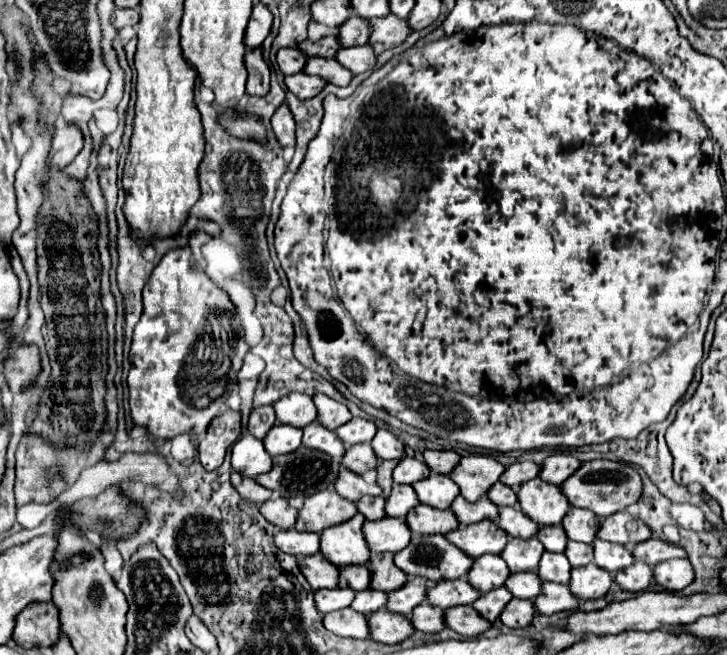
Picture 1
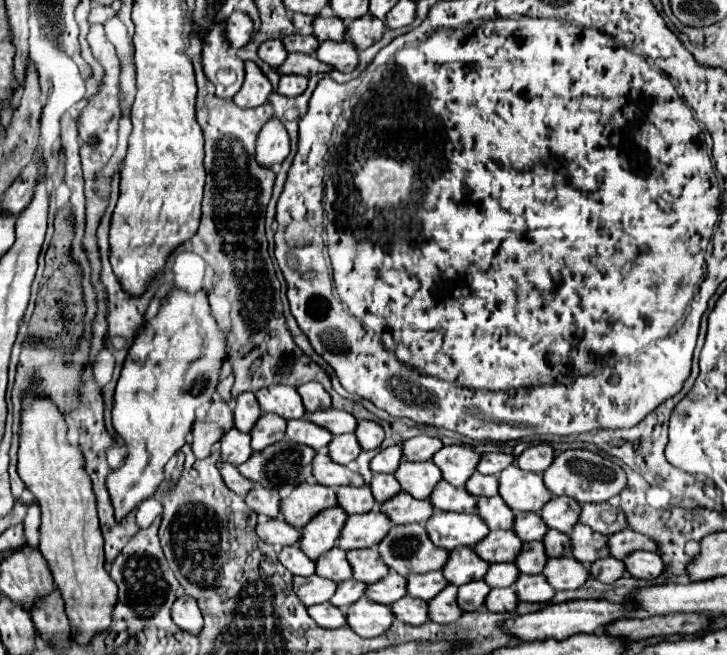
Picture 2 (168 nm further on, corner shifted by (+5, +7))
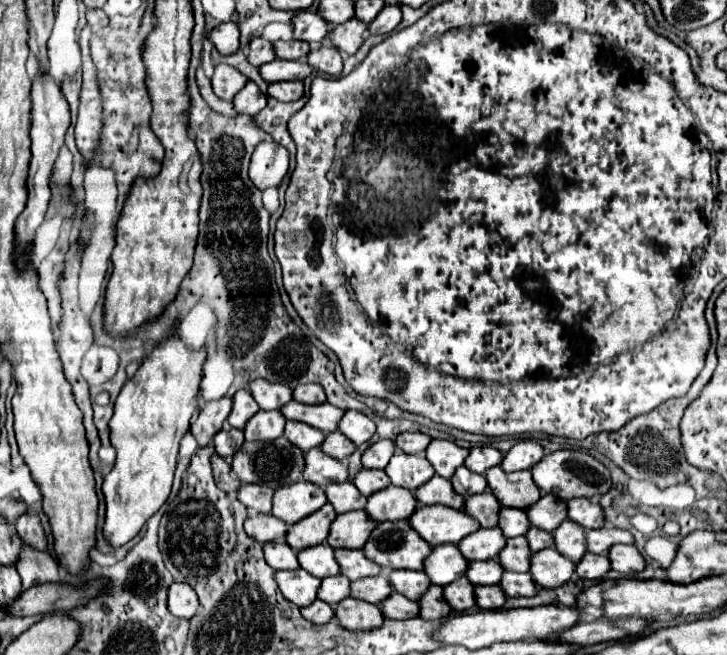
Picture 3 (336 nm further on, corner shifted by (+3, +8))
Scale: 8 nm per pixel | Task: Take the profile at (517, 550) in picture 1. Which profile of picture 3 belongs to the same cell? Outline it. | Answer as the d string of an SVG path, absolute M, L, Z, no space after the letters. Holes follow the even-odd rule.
M480 528L478 532L474 532L472 536L466 536L458 548L464 556L468 556L468 560L490 560L496 558L502 548L506 544L504 534L500 532L500 528Z

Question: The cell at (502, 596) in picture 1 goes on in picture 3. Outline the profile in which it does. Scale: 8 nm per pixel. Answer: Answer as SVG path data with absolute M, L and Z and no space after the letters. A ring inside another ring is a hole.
M460 576L460 580L454 580L452 584L444 586L444 598L456 612L470 610L476 606L474 584L466 576Z

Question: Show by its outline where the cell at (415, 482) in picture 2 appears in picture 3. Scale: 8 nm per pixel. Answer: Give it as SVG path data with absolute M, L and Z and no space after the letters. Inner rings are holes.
M396 452L384 472L390 476L394 486L402 486L408 490L418 490L436 474L424 454L408 456L404 452Z

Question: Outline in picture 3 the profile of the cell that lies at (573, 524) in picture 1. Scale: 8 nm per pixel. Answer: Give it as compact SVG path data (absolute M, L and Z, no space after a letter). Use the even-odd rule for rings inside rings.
M542 496L542 500L526 508L526 512L532 526L544 528L546 532L554 532L568 518L568 506L558 496Z

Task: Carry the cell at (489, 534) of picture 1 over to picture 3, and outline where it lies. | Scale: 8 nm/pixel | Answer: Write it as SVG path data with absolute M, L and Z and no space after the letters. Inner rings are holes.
M418 506L416 512L410 516L412 528L430 544L458 544L468 534L480 530L480 524L468 516L466 512L448 508L448 506Z

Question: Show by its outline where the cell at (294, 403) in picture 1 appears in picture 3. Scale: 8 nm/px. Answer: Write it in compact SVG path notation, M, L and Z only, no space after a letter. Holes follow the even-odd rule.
M254 380L250 384L250 392L262 410L282 408L292 400L292 388L286 384L274 384L268 380Z

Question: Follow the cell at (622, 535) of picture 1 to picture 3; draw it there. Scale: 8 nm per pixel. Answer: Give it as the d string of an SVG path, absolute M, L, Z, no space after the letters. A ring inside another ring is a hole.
M588 498L568 500L566 504L568 504L568 518L570 520L582 524L588 530L604 526L604 510L600 508L600 504L594 504Z

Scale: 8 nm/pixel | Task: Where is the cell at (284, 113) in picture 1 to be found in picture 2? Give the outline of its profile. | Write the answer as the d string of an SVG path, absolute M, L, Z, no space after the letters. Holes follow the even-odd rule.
M274 117L270 119L256 141L256 161L262 167L272 169L274 165L282 163L290 153L290 137L282 123Z

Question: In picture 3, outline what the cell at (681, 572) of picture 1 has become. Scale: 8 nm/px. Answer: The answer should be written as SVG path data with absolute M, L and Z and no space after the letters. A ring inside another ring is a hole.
M616 544L610 552L608 552L610 564L616 572L620 572L622 576L636 576L646 568L646 560L644 556L638 552L636 546L626 546L626 544Z

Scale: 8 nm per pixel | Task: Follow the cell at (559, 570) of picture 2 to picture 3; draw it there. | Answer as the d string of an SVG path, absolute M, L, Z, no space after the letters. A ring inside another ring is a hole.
M554 548L532 554L530 574L542 588L560 588L572 578L574 572L576 564L560 552L556 552Z

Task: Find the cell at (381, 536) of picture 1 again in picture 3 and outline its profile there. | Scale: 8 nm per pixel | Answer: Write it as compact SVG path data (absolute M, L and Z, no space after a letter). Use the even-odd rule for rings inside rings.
M366 510L338 514L332 522L332 532L328 534L326 542L332 548L364 548L374 528L376 522L372 522Z

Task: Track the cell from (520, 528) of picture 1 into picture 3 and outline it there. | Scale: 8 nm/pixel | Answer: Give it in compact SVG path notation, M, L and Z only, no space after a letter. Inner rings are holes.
M490 490L466 498L466 512L474 516L482 528L494 528L498 526L498 514L500 514L500 502L496 496L492 496Z

